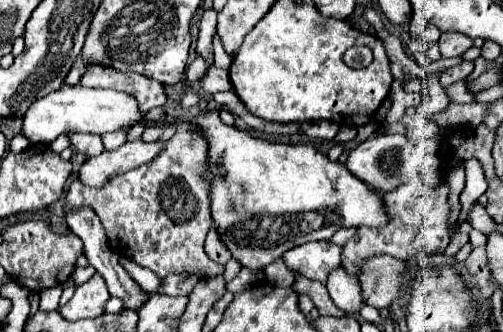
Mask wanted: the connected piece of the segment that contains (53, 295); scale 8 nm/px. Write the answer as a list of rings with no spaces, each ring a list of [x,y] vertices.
[[[56,285],[52,289],[40,291],[40,309],[42,311],[54,311],[54,309],[58,309],[60,295],[62,295],[62,285]]]

